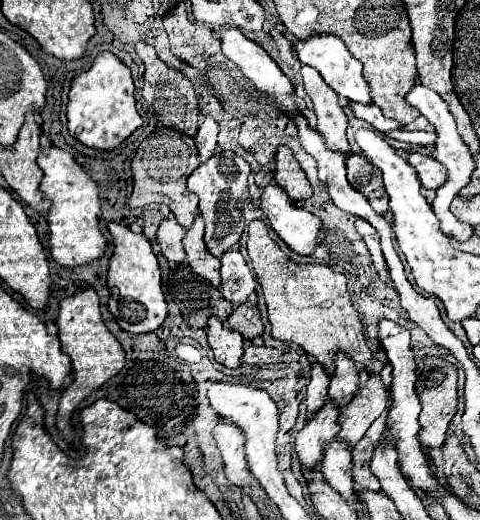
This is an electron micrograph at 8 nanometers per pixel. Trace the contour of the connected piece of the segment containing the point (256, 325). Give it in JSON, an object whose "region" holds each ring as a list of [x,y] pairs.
{"region":[[[249,301],[233,309],[233,313],[227,317],[227,325],[233,331],[239,331],[245,339],[253,339],[263,333],[263,323],[259,319],[259,311]]]}

